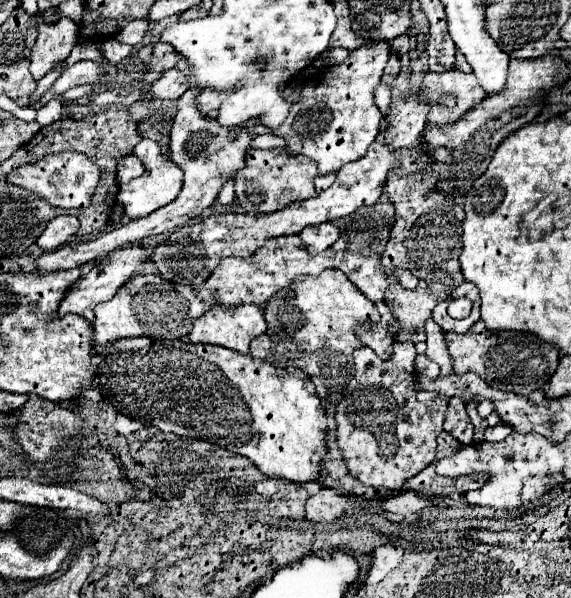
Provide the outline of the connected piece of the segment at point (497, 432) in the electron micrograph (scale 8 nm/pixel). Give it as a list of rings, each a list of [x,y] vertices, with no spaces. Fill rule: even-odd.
[[[498,422],[496,426],[492,426],[492,428],[488,428],[486,430],[486,440],[490,440],[490,442],[500,442],[500,440],[504,440],[506,436],[510,436],[512,434],[512,426],[510,424],[504,424],[504,422]]]

